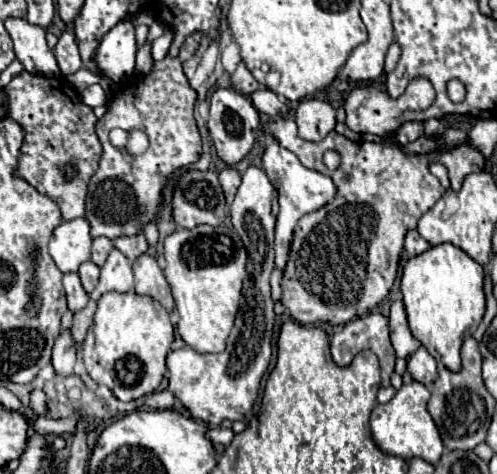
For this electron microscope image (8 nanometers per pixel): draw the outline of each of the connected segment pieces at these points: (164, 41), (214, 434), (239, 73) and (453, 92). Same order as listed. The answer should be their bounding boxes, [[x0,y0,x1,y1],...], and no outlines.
[[152,30,174,60],[208,428,234,446],[232,62,260,96],[447,79,466,103]]

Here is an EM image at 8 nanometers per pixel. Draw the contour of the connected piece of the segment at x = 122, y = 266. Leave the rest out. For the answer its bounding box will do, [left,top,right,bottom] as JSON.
[90,248,134,300]

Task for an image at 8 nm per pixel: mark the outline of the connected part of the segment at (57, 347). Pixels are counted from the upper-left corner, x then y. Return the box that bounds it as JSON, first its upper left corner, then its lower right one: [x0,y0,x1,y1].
[52,330,76,376]

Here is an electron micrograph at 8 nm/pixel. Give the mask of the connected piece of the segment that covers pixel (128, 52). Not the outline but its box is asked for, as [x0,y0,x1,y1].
[96,20,136,80]

